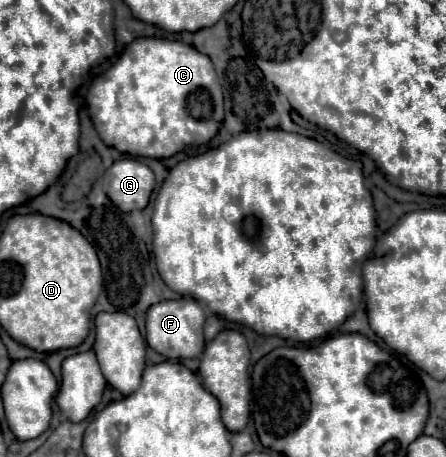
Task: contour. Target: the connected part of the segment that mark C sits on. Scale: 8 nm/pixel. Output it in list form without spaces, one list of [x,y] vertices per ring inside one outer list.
[[[140,37],[126,45],[120,59],[104,75],[93,78],[86,95],[86,105],[100,139],[132,157],[172,157],[188,145],[210,141],[224,121],[222,87],[218,85],[210,57],[188,43],[158,37]]]

